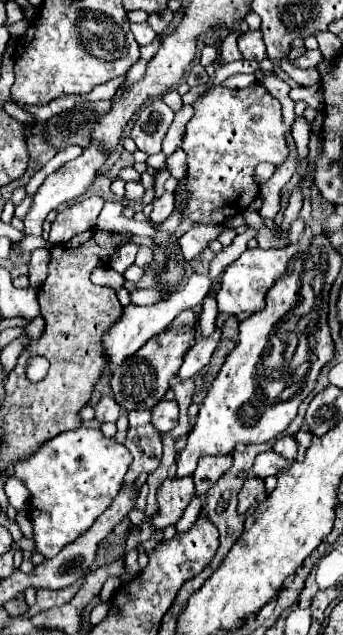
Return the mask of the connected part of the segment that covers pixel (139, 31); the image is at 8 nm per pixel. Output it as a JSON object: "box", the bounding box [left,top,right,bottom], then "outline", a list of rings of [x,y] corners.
{"box":[132,22,156,46],"outline":[[[148,22],[132,24],[132,34],[134,34],[134,38],[136,38],[136,42],[140,46],[146,46],[146,44],[150,44],[156,38],[156,32],[148,26]]]}

